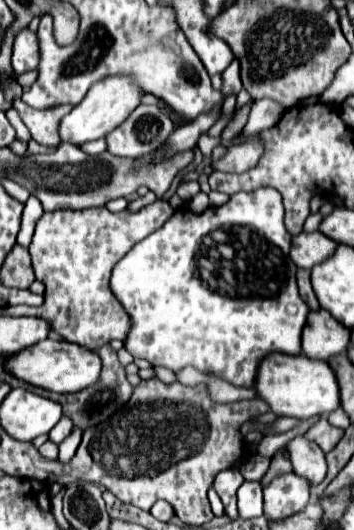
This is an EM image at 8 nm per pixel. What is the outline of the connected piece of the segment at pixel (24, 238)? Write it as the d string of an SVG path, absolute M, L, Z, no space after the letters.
M29 196L29 200L25 202L25 210L23 210L23 222L21 222L21 230L19 230L19 236L17 236L17 244L27 248L31 244L31 236L33 236L33 228L35 228L35 222L39 220L39 216L43 214L43 208L41 208L41 202L37 200L37 196Z

